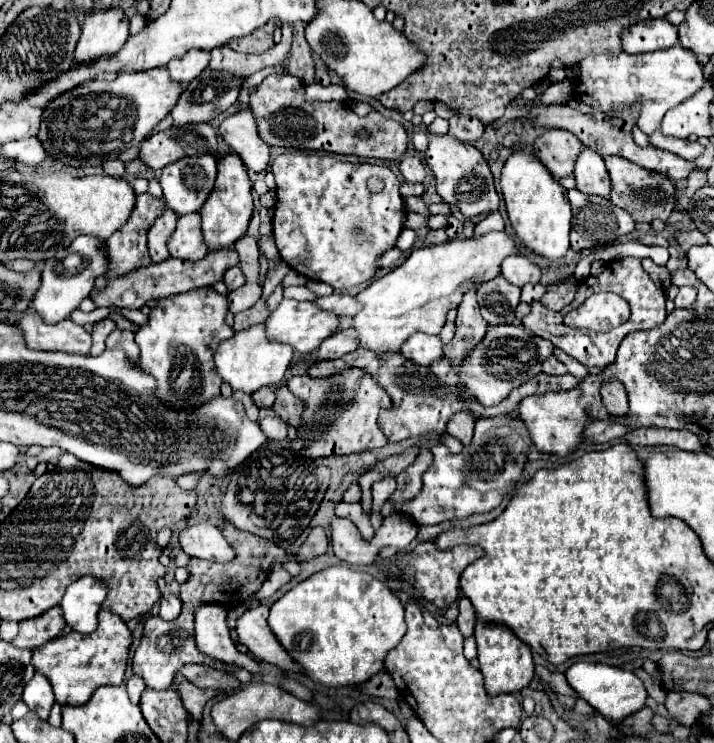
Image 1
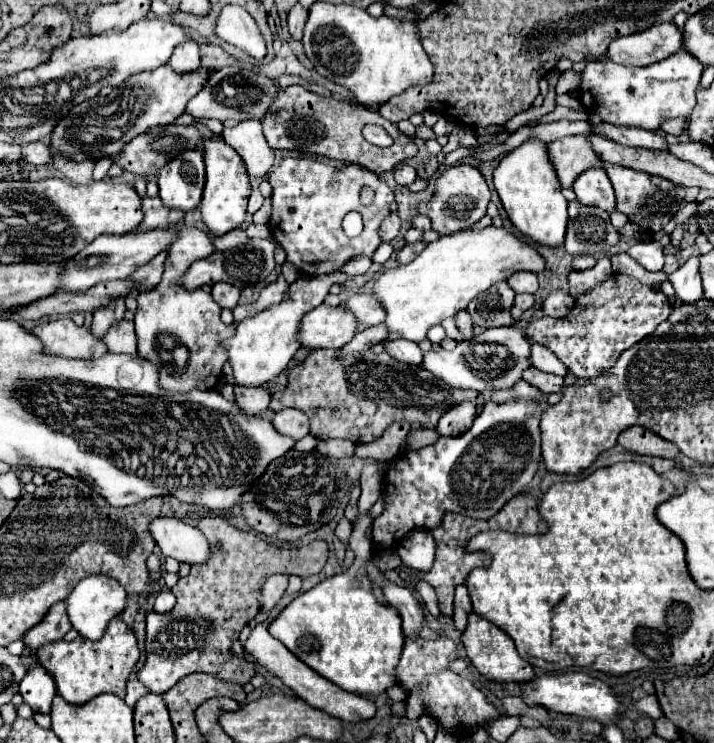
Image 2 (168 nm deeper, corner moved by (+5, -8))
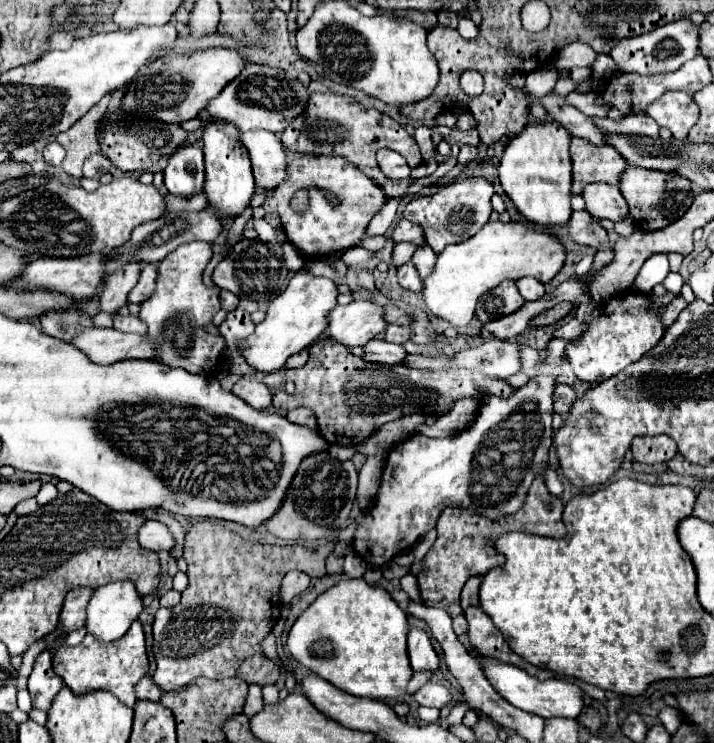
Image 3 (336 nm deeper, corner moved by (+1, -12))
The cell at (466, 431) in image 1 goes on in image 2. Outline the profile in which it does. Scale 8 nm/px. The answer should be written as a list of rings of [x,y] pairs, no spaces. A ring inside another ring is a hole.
[[[463,402],[463,404],[455,404],[455,408],[451,408],[451,412],[445,412],[437,424],[437,432],[441,436],[459,436],[463,434],[467,428],[471,428],[473,420],[477,416],[477,408],[471,402]]]

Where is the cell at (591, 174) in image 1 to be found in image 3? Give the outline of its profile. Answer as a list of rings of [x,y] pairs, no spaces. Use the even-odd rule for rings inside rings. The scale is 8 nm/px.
[[[593,182],[583,190],[583,198],[587,204],[587,212],[599,220],[607,218],[613,222],[625,220],[629,216],[629,208],[625,198],[619,192],[619,186]]]

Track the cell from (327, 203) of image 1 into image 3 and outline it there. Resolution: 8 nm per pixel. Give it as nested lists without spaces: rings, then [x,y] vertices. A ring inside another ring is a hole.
[[[301,156],[289,162],[287,180],[281,182],[273,196],[263,204],[265,212],[277,212],[281,218],[281,228],[287,234],[287,240],[305,256],[305,258],[329,258],[335,252],[349,250],[359,246],[367,224],[371,218],[387,204],[385,192],[369,180],[357,166],[343,158],[331,156]],[[297,190],[309,190],[309,204],[303,212],[291,208],[291,198]],[[321,190],[329,190],[341,200],[339,208],[331,208]]]

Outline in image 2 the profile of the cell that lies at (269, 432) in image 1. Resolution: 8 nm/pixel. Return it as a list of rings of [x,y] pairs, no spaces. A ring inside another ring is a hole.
[[[285,408],[273,416],[273,424],[277,432],[287,434],[295,440],[301,440],[309,434],[309,420],[305,412],[299,412],[297,408]]]

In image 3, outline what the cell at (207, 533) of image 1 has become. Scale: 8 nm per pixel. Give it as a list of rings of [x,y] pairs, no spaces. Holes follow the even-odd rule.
[[[147,520],[143,528],[139,528],[139,544],[147,550],[161,552],[161,550],[173,550],[175,548],[175,536],[169,532],[169,528],[159,520]]]

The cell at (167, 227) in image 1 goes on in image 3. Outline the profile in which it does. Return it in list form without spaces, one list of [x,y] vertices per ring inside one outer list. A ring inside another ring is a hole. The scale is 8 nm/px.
[[[145,264],[141,274],[139,274],[139,282],[137,286],[129,292],[129,302],[135,302],[135,304],[141,304],[143,300],[147,300],[153,292],[155,292],[155,286],[157,286],[157,264]]]

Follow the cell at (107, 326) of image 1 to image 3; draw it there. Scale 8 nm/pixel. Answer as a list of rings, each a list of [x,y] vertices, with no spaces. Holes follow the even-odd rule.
[[[127,264],[123,272],[115,272],[115,276],[103,280],[99,294],[101,312],[115,316],[123,306],[127,306],[127,294],[139,280],[139,268],[143,268],[143,264]]]

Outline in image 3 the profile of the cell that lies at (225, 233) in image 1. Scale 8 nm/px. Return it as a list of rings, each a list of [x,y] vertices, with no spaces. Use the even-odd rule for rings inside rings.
[[[227,122],[207,124],[203,130],[203,152],[205,152],[205,196],[209,206],[225,216],[237,218],[247,208],[251,208],[251,198],[255,194],[255,182],[251,172],[251,160],[247,150],[239,144],[239,130]]]

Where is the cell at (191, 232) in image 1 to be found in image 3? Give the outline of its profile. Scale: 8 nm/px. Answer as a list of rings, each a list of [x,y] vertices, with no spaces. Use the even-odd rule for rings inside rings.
[[[187,242],[187,244],[179,246],[175,252],[171,252],[163,262],[159,262],[159,286],[157,286],[155,294],[149,300],[145,300],[139,310],[139,318],[149,328],[149,332],[147,332],[149,340],[153,344],[157,344],[155,346],[155,362],[167,364],[171,368],[183,368],[189,374],[203,376],[203,378],[211,378],[219,372],[217,362],[225,350],[225,338],[221,334],[209,334],[205,330],[205,326],[211,324],[213,316],[221,310],[219,288],[217,286],[209,288],[203,284],[203,270],[209,264],[211,256],[213,256],[213,250],[211,250],[209,242]]]

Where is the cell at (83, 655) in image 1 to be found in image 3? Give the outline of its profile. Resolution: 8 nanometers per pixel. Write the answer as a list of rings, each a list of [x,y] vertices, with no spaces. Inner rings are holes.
[[[135,620],[127,634],[111,644],[97,642],[93,636],[85,636],[77,646],[57,646],[53,652],[53,670],[71,688],[73,694],[81,696],[95,690],[107,690],[115,694],[125,706],[135,706],[135,684],[149,672],[149,660],[145,654],[145,636],[141,622]]]

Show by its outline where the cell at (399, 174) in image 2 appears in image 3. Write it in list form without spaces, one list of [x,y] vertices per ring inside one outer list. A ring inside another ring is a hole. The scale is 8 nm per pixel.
[[[387,148],[379,150],[377,164],[383,170],[383,174],[391,180],[411,180],[411,168],[403,160],[403,156],[399,156],[393,150],[387,150]]]

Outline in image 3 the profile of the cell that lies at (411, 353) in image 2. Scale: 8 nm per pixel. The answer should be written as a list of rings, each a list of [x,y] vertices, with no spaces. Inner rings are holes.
[[[371,340],[365,344],[365,356],[371,362],[379,362],[379,364],[401,364],[407,358],[407,350],[403,344],[391,344],[385,340]]]

